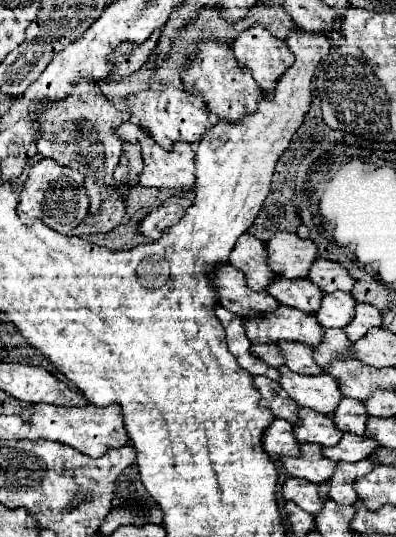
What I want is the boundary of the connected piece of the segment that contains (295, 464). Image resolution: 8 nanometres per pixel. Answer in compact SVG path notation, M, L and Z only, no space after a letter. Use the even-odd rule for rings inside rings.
M299 444L299 456L285 456L279 458L281 466L297 478L305 478L313 484L325 482L333 476L335 470L335 462L327 460L325 456L321 456L321 446L315 444Z

